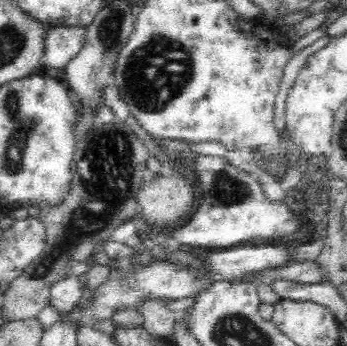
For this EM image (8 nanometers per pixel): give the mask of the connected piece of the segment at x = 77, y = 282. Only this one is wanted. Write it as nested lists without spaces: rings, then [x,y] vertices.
[[[71,274],[63,280],[54,282],[49,293],[49,302],[61,313],[69,313],[80,300],[87,296],[83,291],[83,279]]]

